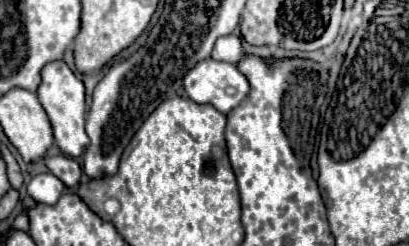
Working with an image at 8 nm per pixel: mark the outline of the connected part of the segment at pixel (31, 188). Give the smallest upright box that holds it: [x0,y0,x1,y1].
[28,173,64,205]

